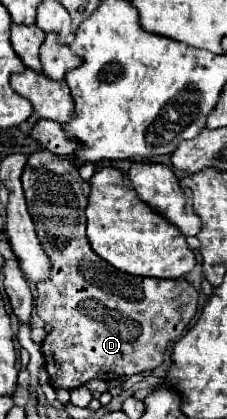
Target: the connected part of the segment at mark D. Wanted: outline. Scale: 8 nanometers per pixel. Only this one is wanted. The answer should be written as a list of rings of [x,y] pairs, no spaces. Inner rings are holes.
[[[46,148],[36,150],[34,154],[28,156],[28,162],[24,166],[22,188],[28,204],[64,204],[64,206],[28,206],[28,212],[36,224],[36,232],[42,240],[42,246],[48,252],[54,266],[50,280],[38,286],[38,298],[36,298],[36,314],[46,324],[52,326],[50,334],[42,342],[44,366],[52,386],[72,390],[84,386],[92,378],[112,380],[138,372],[150,372],[156,366],[160,366],[168,342],[178,340],[182,336],[184,328],[188,326],[188,322],[196,312],[198,306],[196,288],[186,278],[158,280],[114,270],[114,266],[110,266],[106,260],[94,254],[92,246],[88,246],[90,242],[86,236],[76,236],[84,234],[86,226],[84,210],[88,204],[90,184],[80,178],[78,168],[76,164],[72,164],[72,160],[58,154],[50,154],[50,150]]]

